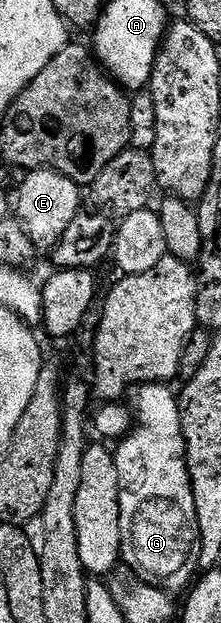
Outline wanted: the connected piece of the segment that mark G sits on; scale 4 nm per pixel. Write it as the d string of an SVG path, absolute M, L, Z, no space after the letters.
M140 384L134 393L135 404L133 403L133 430L128 432L122 440L118 441L114 449L115 461L117 462L117 482L119 483L119 501L121 502L121 546L123 554L122 563L137 574L145 584L159 588L163 592L178 594L183 587L196 579L200 571L199 559L203 549L203 539L199 533L199 523L197 522L197 506L193 502L193 490L191 489L191 475L187 469L187 447L185 446L185 434L181 426L181 414L179 413L179 402L176 393L170 392L167 384Z

